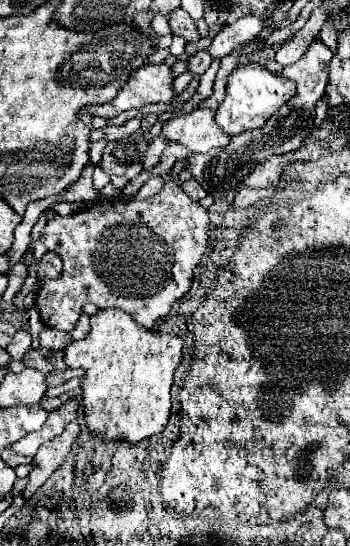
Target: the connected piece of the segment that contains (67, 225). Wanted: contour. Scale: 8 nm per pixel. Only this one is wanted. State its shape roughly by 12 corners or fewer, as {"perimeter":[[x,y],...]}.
{"perimeter":[[170,176],[154,198],[46,222],[60,278],[40,320],[84,304],[146,330],[190,290],[208,212]]}

